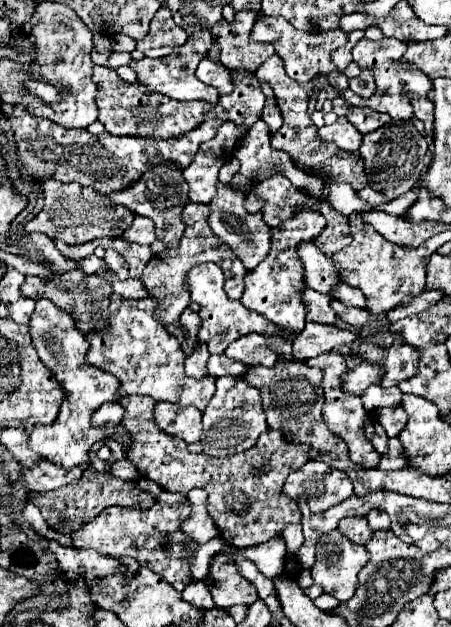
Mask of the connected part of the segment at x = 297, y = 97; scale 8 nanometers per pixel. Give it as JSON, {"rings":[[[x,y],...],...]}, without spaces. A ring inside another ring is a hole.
{"rings":[[[278,55],[264,61],[260,65],[260,71],[256,71],[256,77],[260,81],[268,81],[272,85],[278,109],[282,113],[284,125],[276,133],[272,133],[272,137],[270,137],[270,143],[272,143],[274,149],[286,151],[300,171],[324,175],[330,181],[344,181],[344,183],[350,183],[354,189],[362,189],[362,187],[368,185],[364,161],[360,159],[360,155],[344,151],[344,149],[336,147],[334,143],[326,143],[326,141],[318,139],[316,125],[312,123],[310,113],[308,113],[308,93],[314,87],[314,79],[310,79],[308,83],[296,83],[294,79],[288,79],[288,75],[284,71],[284,61]]]}

